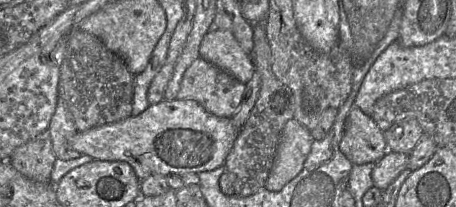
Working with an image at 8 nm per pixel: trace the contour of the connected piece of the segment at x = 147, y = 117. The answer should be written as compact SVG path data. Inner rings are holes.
M163 99L137 116L77 132L70 146L93 159L127 162L142 181L153 174L198 174L222 166L240 129L231 118L217 117L196 101Z

